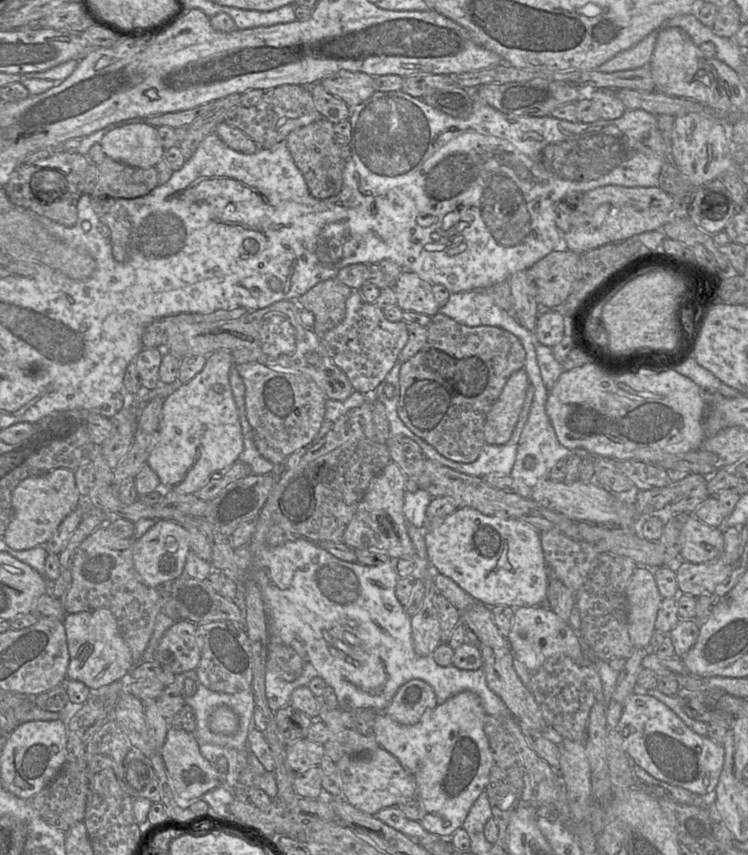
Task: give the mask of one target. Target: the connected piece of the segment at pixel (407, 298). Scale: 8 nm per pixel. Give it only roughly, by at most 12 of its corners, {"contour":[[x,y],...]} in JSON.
{"contour":[[403,271],[393,290],[403,311],[440,313],[430,282]]}

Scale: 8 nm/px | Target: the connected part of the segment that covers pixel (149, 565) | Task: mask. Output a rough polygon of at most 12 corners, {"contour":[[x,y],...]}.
{"contour":[[159,519],[133,542],[135,574],[157,589],[184,575],[185,528]]}

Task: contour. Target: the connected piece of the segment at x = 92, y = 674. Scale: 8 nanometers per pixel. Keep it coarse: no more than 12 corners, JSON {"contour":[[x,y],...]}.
{"contour":[[106,608],[63,618],[67,680],[92,691],[135,663]]}

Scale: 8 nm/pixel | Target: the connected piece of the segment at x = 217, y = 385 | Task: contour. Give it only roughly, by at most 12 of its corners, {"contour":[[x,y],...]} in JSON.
{"contour":[[230,351],[165,398],[147,465],[194,494],[238,461]]}

